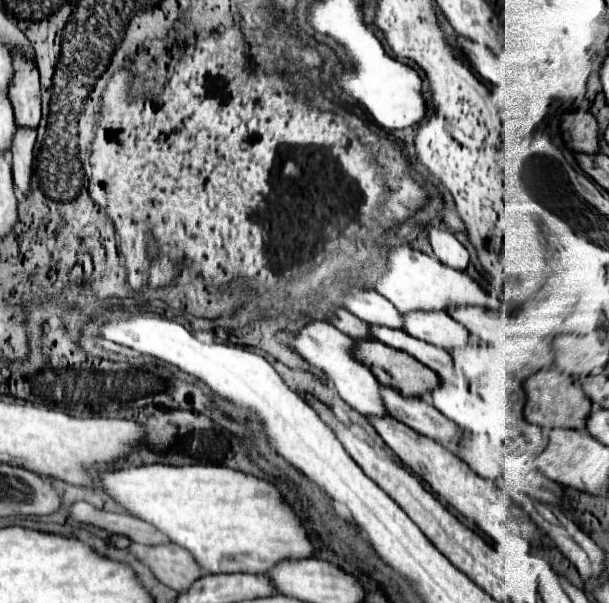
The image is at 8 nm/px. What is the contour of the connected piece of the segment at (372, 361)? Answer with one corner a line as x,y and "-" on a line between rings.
375,339
355,341
353,343
353,357
359,363
363,363
365,367
369,367
381,385
391,385
391,387
399,389
405,397
421,397
423,393
427,393
427,389
431,389
431,385
439,385
437,373
431,373
431,369
427,369
425,365
419,365
419,361
415,361
411,355
397,351
397,349
391,349

